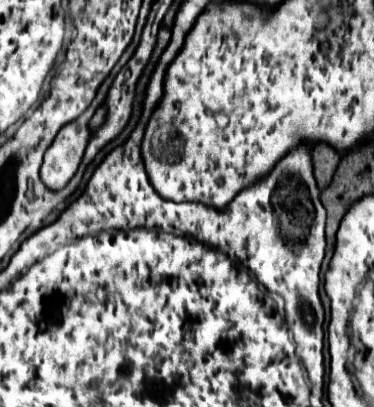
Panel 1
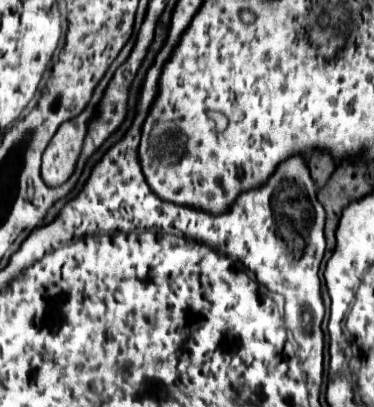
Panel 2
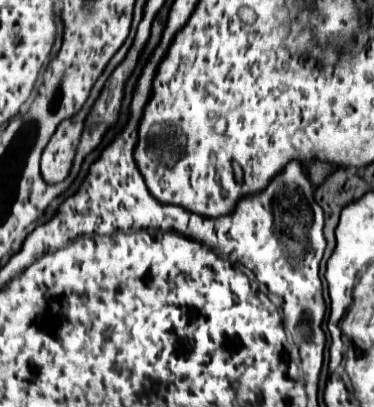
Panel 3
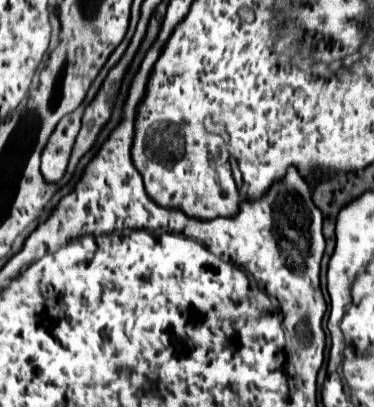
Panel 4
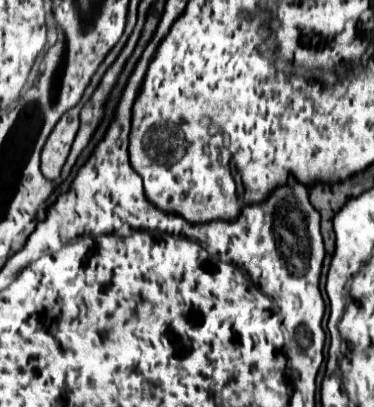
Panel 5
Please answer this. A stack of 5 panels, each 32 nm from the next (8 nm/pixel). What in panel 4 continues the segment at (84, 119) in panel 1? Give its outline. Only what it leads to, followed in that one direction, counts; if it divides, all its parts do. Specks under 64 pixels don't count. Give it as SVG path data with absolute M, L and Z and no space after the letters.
M84 102L80 108L76 108L74 112L70 112L68 116L64 116L58 126L54 128L44 152L42 152L42 176L48 182L58 182L64 176L76 134L80 130L80 118L84 112L84 106L88 102Z

